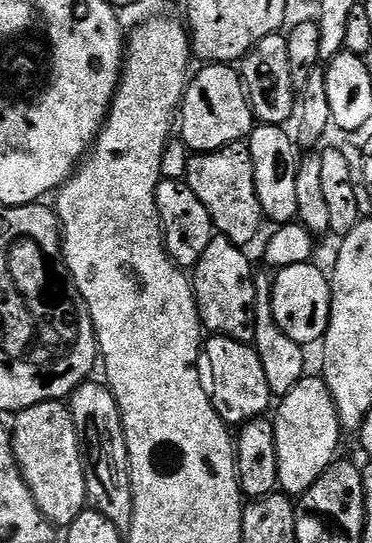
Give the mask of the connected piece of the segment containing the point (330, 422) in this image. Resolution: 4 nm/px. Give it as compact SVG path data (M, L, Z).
M307 375L277 402L278 414L272 417L276 431L276 459L278 460L278 489L297 499L301 497L329 465L333 465L338 453L338 440L344 430L338 421L336 403L325 381L318 375Z

